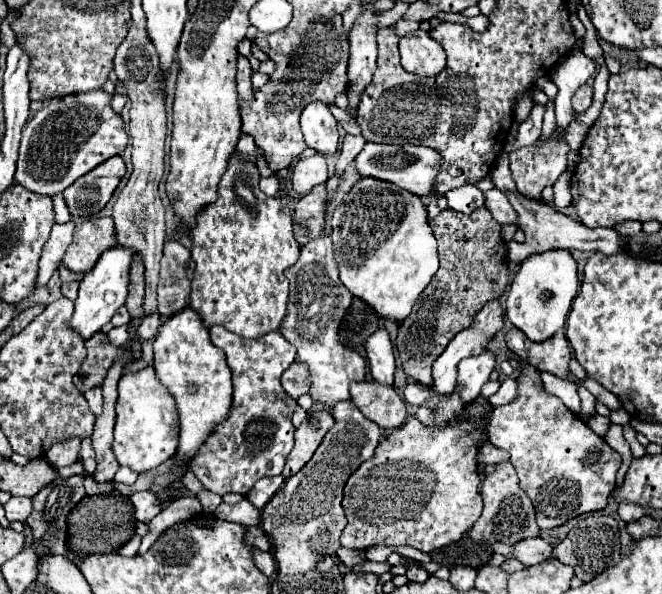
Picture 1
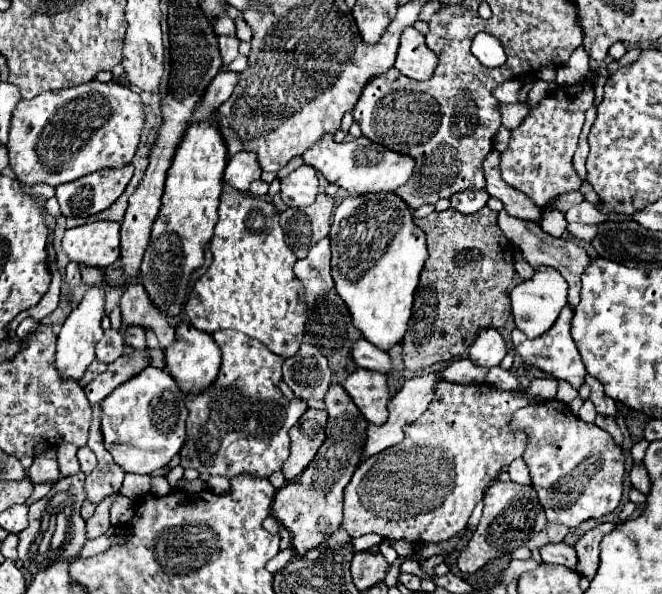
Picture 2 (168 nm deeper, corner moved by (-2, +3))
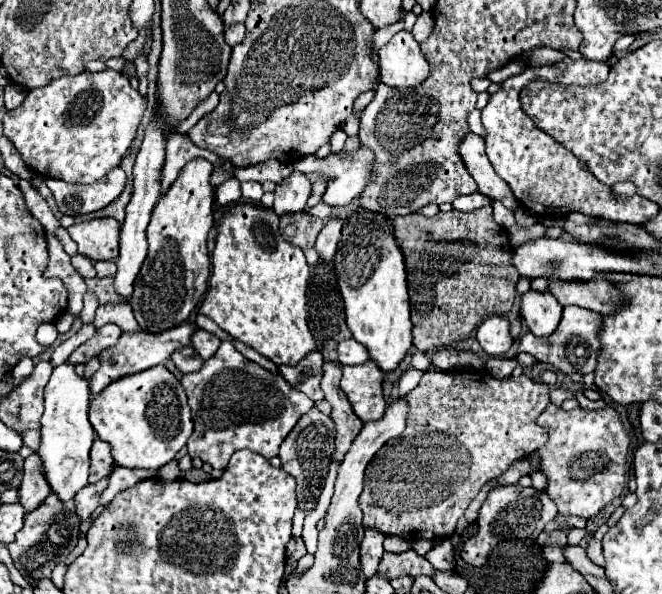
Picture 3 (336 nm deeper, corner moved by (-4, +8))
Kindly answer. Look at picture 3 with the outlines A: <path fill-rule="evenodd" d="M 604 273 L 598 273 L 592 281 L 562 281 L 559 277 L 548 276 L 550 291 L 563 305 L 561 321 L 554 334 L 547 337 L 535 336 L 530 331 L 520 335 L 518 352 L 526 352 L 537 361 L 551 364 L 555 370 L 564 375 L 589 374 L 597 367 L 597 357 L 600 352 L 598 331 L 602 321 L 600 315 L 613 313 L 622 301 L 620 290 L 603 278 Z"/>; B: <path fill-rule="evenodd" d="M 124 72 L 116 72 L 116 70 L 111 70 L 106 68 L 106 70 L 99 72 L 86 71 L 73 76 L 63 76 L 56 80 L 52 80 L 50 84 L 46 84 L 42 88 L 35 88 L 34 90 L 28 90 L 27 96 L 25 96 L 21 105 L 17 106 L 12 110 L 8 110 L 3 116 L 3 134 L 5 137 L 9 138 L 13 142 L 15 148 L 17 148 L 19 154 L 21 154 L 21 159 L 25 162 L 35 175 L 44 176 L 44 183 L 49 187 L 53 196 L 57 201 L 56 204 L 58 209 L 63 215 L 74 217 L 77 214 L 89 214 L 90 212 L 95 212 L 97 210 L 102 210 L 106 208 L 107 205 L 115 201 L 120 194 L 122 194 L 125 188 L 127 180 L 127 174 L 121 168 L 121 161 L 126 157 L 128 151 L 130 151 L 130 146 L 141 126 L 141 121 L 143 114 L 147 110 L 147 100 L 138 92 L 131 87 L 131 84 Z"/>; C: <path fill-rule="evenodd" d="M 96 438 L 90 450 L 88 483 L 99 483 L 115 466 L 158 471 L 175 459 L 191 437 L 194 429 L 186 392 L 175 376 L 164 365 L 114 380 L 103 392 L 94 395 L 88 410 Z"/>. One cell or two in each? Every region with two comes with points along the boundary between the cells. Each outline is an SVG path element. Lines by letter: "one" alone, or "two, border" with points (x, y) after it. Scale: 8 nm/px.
A: two, border (563, 307), (569, 304), (576, 304), (592, 309), (600, 314)
B: two, border (119, 166), (114, 167), (90, 184), (64, 181), (50, 176), (45, 178)
C: two, border (96, 437), (100, 437), (110, 447), (110, 453), (115, 465)

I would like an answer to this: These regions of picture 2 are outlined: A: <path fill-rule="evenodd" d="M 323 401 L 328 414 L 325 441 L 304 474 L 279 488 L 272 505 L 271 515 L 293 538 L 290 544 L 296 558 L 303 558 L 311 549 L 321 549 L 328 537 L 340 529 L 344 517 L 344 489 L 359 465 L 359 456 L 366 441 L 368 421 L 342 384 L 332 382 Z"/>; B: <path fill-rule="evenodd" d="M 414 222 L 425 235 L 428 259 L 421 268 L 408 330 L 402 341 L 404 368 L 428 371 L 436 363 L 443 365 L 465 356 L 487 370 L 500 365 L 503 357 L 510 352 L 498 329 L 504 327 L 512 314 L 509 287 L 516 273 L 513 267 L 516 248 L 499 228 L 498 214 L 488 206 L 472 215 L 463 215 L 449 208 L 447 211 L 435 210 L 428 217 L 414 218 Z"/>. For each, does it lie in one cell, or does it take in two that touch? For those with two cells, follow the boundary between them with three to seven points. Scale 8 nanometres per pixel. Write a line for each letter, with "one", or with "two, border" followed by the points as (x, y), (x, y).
A: one
B: two, border (497, 329), (494, 327), (483, 328), (470, 344), (466, 356)

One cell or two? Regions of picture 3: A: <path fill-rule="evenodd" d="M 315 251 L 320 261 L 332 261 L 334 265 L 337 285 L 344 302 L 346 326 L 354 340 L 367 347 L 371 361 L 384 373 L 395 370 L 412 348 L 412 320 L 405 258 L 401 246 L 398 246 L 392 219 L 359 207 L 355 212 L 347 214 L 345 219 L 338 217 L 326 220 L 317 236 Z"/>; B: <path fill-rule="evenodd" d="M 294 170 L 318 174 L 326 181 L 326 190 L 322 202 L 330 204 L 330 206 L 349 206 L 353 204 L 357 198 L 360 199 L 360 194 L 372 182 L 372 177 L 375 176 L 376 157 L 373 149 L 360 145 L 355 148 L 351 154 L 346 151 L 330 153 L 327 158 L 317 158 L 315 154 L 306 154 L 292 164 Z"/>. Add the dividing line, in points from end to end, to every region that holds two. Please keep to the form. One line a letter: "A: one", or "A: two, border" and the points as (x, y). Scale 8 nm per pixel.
A: two, border (345, 218), (345, 223), (341, 228), (341, 236), (331, 258), (332, 260)
B: one

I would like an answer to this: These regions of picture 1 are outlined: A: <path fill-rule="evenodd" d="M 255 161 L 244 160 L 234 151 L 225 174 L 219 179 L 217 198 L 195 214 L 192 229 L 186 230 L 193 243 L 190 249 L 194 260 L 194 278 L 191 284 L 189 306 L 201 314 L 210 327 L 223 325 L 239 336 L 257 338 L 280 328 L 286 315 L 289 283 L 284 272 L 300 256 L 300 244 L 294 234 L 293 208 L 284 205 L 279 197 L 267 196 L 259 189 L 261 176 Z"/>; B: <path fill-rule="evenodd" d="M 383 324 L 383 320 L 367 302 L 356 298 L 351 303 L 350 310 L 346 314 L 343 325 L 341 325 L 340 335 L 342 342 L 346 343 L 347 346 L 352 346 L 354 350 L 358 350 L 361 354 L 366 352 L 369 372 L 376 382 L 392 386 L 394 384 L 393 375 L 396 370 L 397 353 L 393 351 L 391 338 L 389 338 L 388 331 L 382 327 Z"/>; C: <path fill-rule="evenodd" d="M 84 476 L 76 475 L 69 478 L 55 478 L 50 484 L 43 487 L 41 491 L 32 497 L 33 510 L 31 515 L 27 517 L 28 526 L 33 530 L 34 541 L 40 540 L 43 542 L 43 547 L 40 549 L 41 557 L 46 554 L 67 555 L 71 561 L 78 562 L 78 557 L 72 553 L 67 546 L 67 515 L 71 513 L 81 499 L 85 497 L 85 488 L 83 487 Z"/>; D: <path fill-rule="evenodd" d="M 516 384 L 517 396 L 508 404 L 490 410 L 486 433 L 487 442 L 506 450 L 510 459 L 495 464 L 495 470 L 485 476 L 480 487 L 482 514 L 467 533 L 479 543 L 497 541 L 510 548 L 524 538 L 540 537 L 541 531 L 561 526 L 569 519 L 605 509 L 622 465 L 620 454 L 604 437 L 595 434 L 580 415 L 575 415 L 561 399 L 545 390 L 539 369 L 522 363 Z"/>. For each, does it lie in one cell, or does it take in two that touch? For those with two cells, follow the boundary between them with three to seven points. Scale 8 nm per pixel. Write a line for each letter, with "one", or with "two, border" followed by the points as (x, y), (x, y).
A: one
B: two, border (381, 327), (364, 342), (366, 351)
C: one
D: two, border (509, 459), (516, 472), (520, 488), (530, 499), (534, 509), (535, 523), (540, 531)

